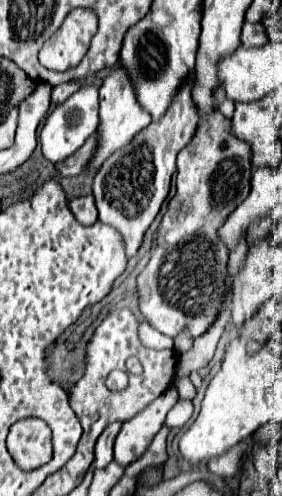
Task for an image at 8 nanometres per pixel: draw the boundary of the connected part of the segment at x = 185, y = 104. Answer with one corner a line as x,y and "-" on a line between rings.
188,79
178,89
164,117
160,121
150,123
146,129
142,129
130,141
130,145
114,153
94,177
92,193
100,213
98,217
102,223
108,223
120,231
128,257
132,257
138,251
144,231
150,227
150,223
158,215
162,201
166,199
170,191
170,179
172,179
172,173
176,171
176,157
180,149
188,145
188,141
194,137
198,129
200,115
192,103
190,87
192,87
192,79

